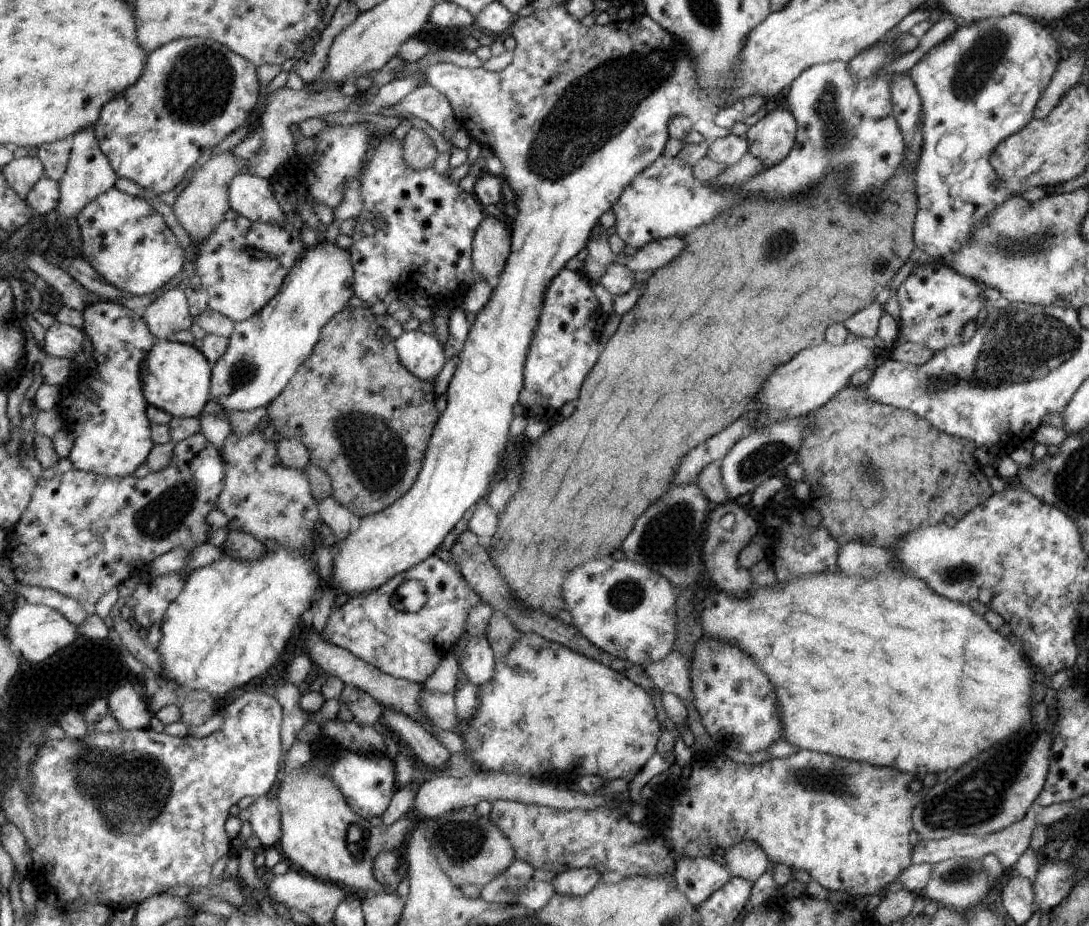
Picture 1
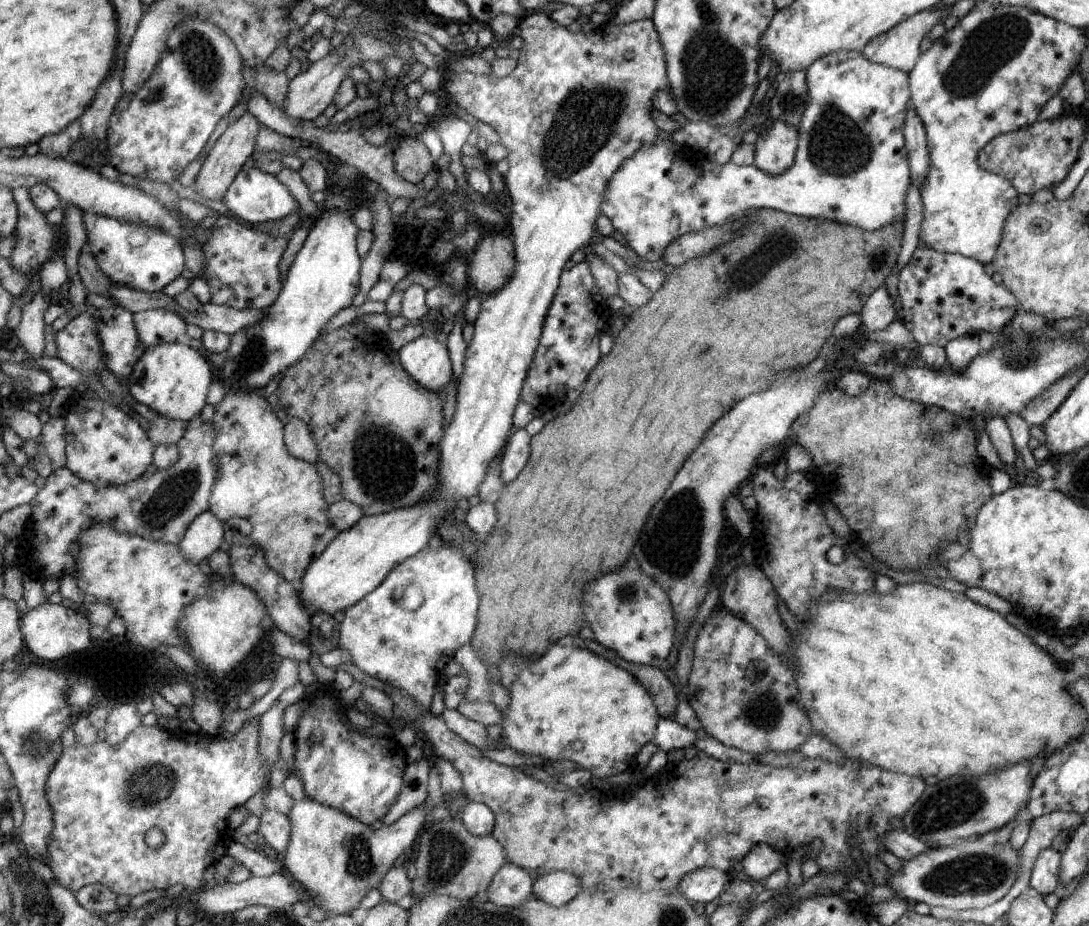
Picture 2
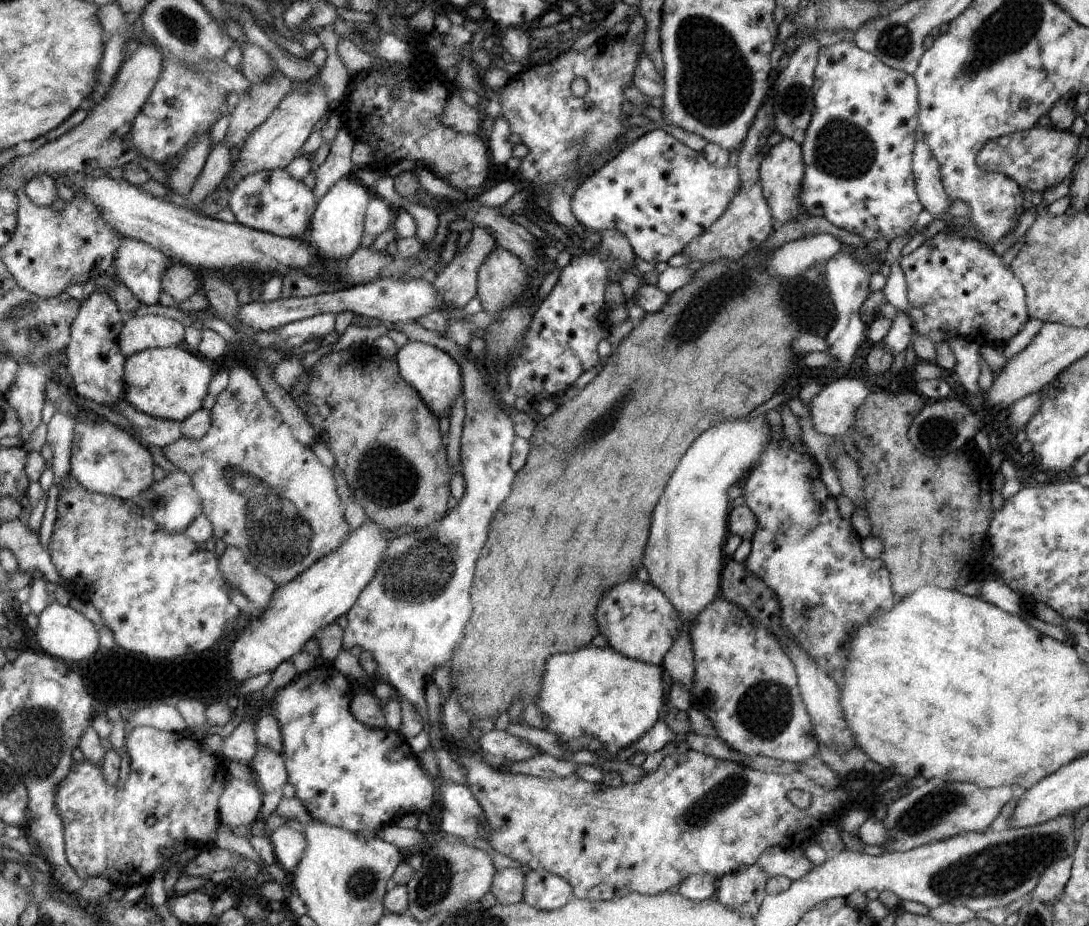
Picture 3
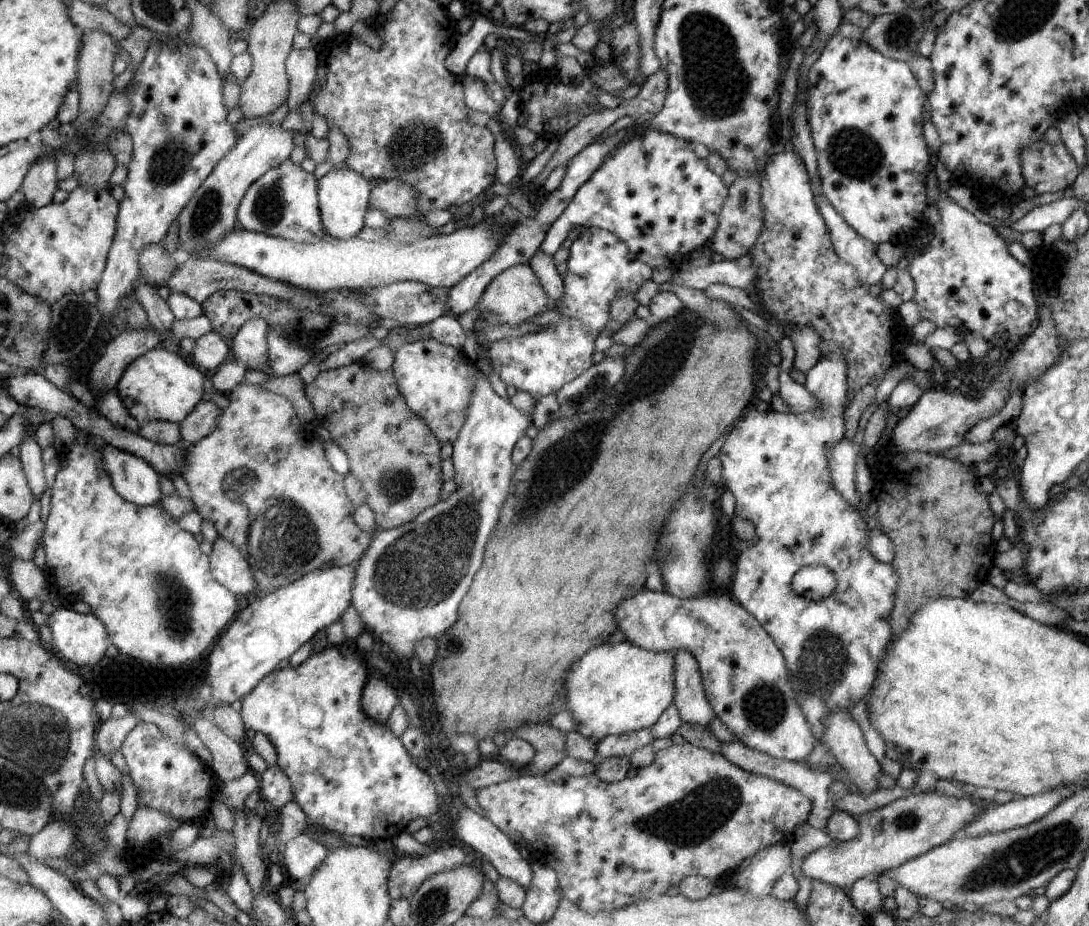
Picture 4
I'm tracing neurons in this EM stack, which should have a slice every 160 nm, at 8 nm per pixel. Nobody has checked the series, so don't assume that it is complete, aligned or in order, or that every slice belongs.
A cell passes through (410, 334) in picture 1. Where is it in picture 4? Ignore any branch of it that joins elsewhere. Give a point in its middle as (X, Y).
(437, 380)

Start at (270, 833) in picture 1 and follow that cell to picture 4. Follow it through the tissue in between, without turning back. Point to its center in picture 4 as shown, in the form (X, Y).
(303, 855)

